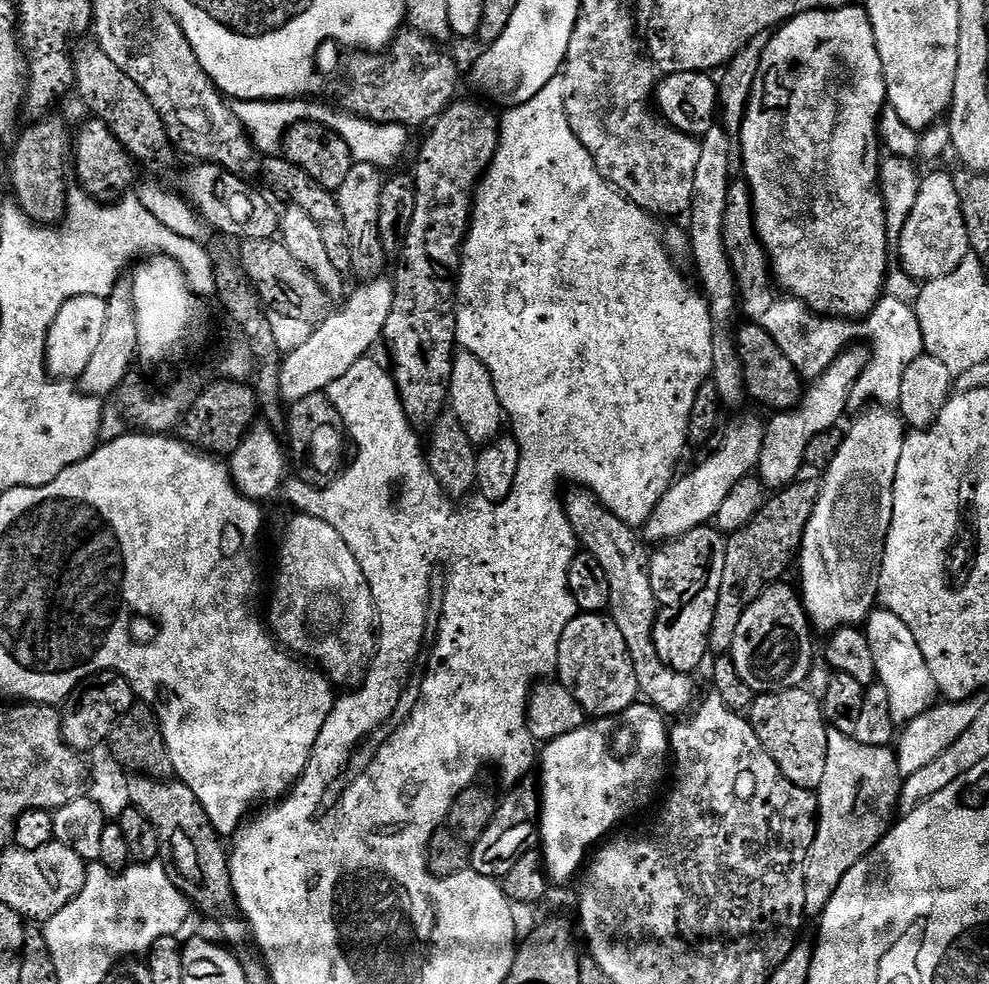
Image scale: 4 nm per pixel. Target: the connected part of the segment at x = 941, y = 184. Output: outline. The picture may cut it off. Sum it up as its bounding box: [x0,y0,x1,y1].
[898,172,970,282]

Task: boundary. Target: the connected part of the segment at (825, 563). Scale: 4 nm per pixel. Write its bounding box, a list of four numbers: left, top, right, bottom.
[798,411,906,634]

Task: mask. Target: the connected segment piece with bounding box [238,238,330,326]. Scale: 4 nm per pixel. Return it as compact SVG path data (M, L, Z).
M276 238L271 240L245 240L239 245L238 264L244 269L251 285L265 305L272 304L272 312L301 319L313 326L329 315L329 293L324 292L311 272L301 264L298 258L290 254L286 246Z

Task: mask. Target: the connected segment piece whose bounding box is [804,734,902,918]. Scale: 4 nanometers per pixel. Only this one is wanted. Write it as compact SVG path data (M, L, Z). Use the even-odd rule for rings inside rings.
M833 735L826 750L826 774L818 789L816 837L804 863L805 913L819 917L851 865L888 833L900 802L902 777L891 747L867 748L855 739Z

